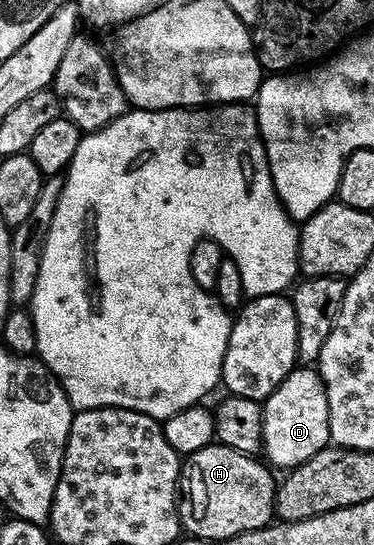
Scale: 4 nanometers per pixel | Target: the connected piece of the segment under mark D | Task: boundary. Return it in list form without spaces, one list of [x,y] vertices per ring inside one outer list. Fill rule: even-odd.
[[[294,368],[282,380],[280,387],[276,387],[276,391],[272,391],[272,395],[266,398],[262,405],[262,449],[264,454],[266,453],[265,460],[271,466],[279,465],[282,471],[289,471],[304,464],[308,459],[312,459],[312,455],[316,455],[316,451],[327,448],[331,444],[329,414],[328,395],[317,368]]]

